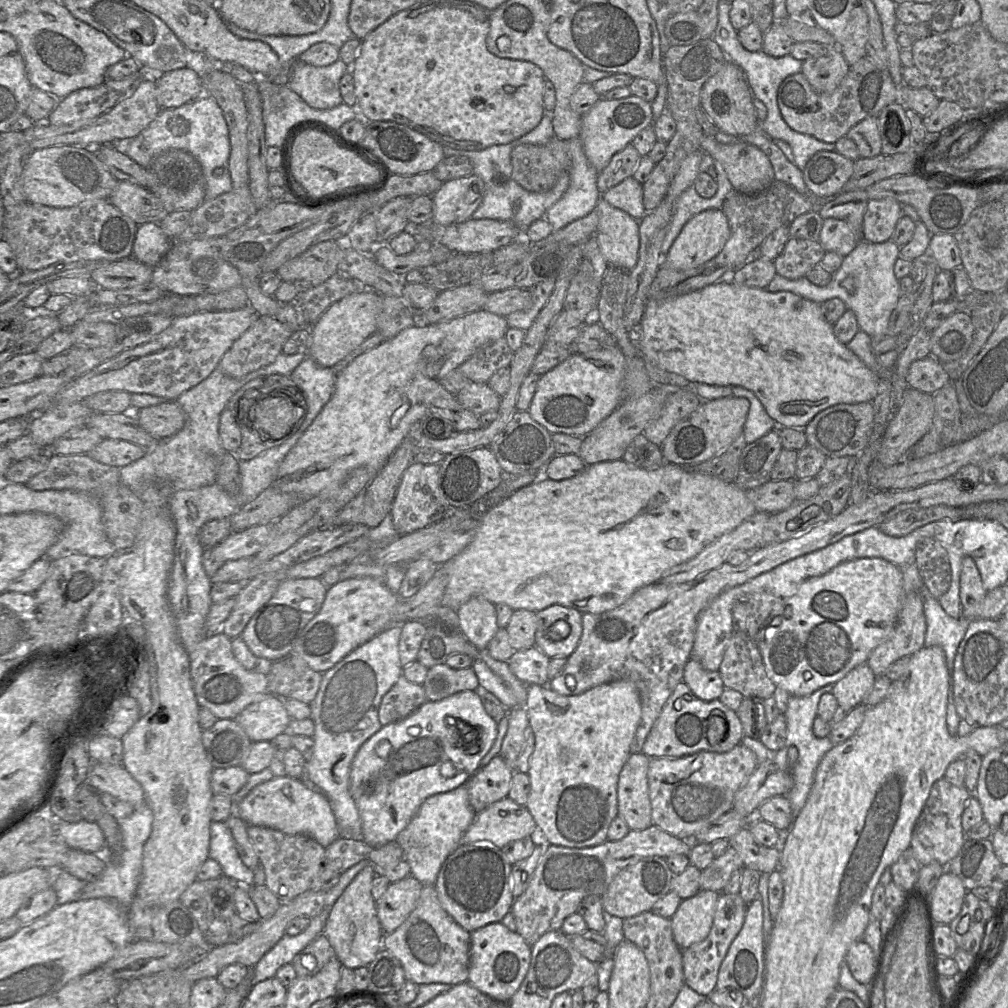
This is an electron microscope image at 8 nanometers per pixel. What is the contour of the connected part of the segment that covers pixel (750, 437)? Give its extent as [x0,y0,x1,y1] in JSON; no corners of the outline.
[730,386,778,444]

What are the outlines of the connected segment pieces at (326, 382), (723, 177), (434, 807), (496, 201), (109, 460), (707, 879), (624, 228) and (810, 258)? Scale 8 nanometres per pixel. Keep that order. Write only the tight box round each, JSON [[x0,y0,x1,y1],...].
[[289,357,336,437],[662,160,733,256],[396,785,476,885],[444,112,569,237],[88,439,146,468],[701,846,743,893],[595,195,639,272],[773,238,825,280]]

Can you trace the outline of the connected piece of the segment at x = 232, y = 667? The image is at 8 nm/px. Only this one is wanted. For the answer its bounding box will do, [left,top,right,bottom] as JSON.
[189,630,269,720]

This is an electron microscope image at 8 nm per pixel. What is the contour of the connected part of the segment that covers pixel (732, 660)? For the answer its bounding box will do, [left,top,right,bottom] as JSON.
[719,631,776,700]

